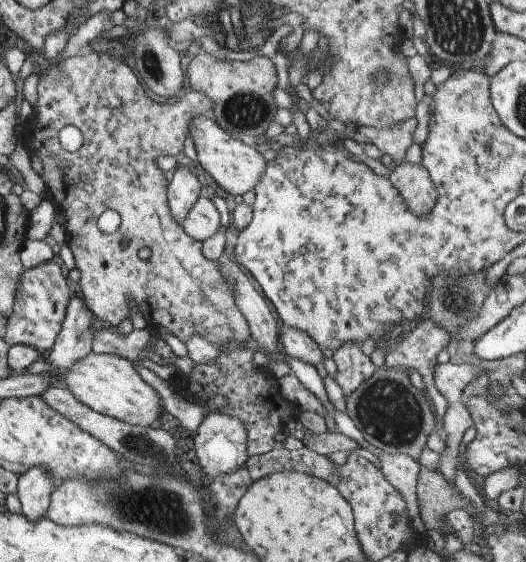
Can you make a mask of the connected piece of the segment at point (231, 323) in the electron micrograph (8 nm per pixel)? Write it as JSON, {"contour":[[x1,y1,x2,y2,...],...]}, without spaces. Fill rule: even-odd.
{"contour":[[83,50,40,73,33,111,32,119,24,126,24,144,27,152,41,161,39,177,47,197,65,217,65,241,73,253,75,269,79,271,79,281,73,288,83,297,89,311,116,328,123,320,129,319,129,301,135,303,142,317,153,317,153,311,161,311,159,323,183,345,191,336,199,335,217,349,226,350,226,347,235,349,236,345,251,338,249,327,235,305,231,287,219,274,219,265,204,258,201,241,188,236,171,217,166,201,168,183,164,171,155,165,157,157,175,157,182,151,193,117,213,119,213,103,195,90,185,91,175,99,175,103,151,101,126,63,105,53],[62,125,73,125,81,131,83,143,77,151,61,151,57,133],[105,209,112,209,120,217,117,231,107,235,101,233,95,223],[143,247,149,251,147,259,139,259,139,249]]}

